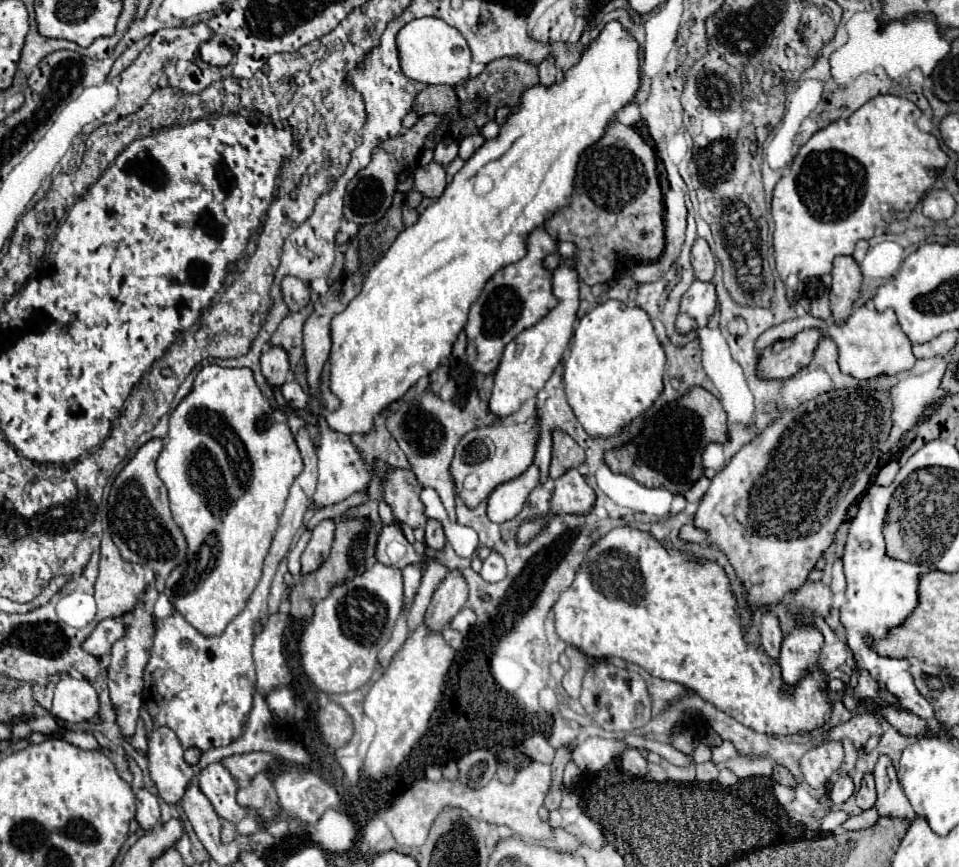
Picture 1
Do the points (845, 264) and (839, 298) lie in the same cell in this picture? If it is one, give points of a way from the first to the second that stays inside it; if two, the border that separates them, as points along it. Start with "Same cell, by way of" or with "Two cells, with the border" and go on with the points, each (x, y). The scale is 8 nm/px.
Same cell, by way of (843, 276)

